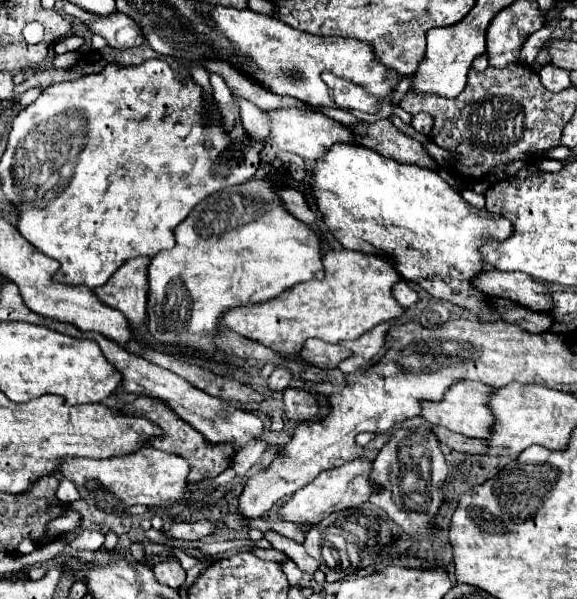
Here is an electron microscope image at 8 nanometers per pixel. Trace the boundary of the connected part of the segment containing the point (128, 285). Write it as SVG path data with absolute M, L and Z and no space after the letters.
M149 257L129 259L129 263L119 267L119 271L115 271L115 275L111 275L111 279L103 287L95 289L95 295L105 305L119 309L133 327L141 325L141 321L147 319L149 261Z

